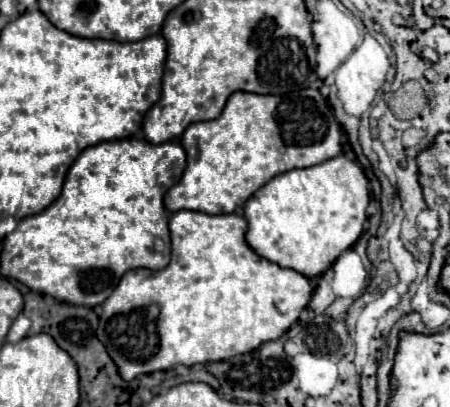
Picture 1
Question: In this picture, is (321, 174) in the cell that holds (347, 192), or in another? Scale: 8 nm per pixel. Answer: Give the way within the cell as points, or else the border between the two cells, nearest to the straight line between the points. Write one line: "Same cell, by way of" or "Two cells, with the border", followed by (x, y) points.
Same cell, by way of (333, 187)

